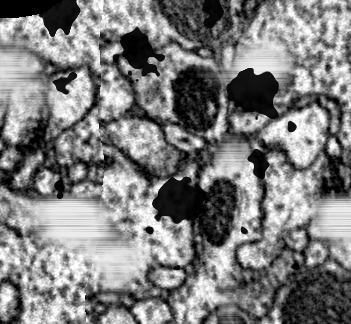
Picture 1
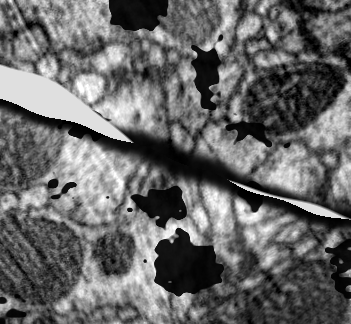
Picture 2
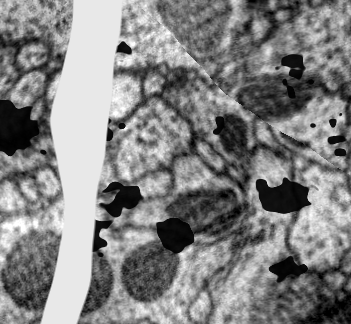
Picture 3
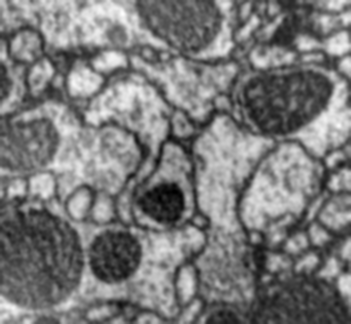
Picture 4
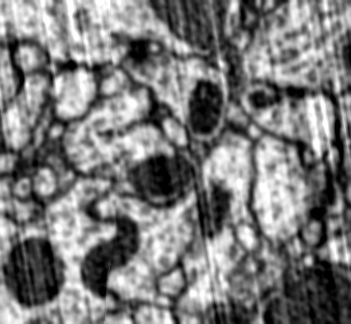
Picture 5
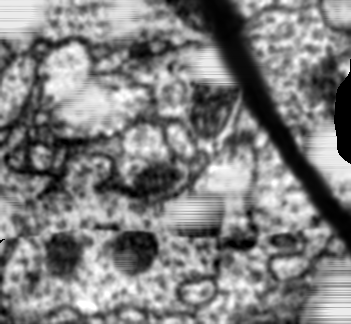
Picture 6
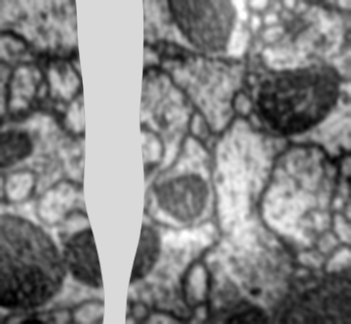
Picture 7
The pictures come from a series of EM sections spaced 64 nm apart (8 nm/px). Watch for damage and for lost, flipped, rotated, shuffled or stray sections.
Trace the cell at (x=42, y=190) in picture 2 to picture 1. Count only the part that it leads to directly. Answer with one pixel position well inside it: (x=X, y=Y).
(x=46, y=180)

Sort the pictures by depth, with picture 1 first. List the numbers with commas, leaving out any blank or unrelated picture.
1, 6, 5, 3, 7, 4, 2

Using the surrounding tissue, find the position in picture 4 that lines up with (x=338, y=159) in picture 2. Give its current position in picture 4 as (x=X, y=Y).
(x=335, y=159)

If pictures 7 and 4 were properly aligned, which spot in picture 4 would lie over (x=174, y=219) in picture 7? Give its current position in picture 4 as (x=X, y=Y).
(x=154, y=222)

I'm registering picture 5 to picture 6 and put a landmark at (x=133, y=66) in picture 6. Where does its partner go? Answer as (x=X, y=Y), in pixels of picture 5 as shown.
(x=130, y=65)

